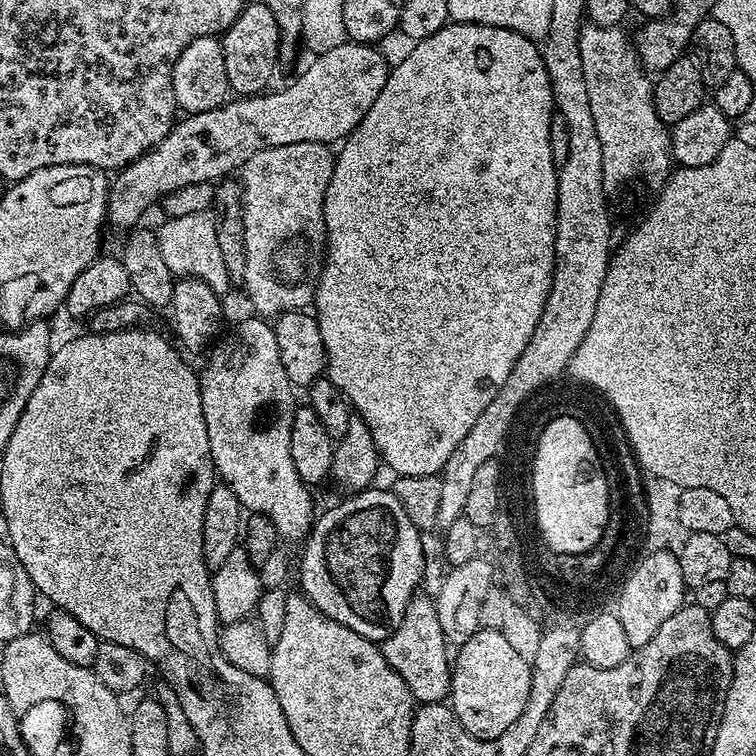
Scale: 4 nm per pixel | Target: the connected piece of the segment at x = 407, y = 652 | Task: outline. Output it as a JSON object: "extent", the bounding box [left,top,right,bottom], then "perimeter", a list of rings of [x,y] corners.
{"extent":[382,594,452,705],"perimeter":[[[417,594],[412,597],[398,630],[382,641],[382,651],[398,678],[410,686],[410,694],[417,705],[438,704],[449,699],[452,691],[450,645],[442,634],[436,601],[431,595]]]}

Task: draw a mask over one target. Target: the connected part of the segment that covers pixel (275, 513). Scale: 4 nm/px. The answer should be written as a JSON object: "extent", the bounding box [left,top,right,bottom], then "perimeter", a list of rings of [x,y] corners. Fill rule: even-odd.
{"extent":[198,319,314,542],"perimeter":[[[255,319],[242,321],[229,336],[221,335],[207,353],[204,369],[198,372],[212,466],[217,477],[238,494],[244,509],[266,515],[274,522],[281,541],[300,542],[312,530],[314,512],[312,516],[309,485],[298,478],[294,458],[290,458],[294,385],[286,378],[278,354],[275,327],[267,319]],[[268,407],[276,408],[276,417],[265,428],[259,428],[256,415]]]}

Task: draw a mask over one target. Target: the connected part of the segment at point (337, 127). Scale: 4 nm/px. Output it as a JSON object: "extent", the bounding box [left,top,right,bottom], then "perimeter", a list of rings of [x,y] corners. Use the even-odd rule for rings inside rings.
{"extent":[107,42,390,230],"perimeter":[[[345,42],[336,46],[334,50],[317,55],[312,61],[313,64],[281,92],[268,90],[258,96],[232,98],[214,110],[193,112],[177,119],[170,134],[166,134],[166,138],[162,138],[158,146],[154,146],[134,162],[119,169],[111,177],[108,185],[107,223],[111,227],[113,224],[116,228],[124,228],[123,230],[131,229],[143,221],[140,219],[143,218],[144,211],[155,200],[156,203],[163,201],[164,197],[174,190],[182,190],[182,186],[198,182],[212,184],[231,177],[239,173],[244,163],[254,158],[254,154],[258,154],[258,150],[286,146],[294,142],[318,142],[332,146],[343,141],[356,129],[358,122],[366,118],[370,106],[374,106],[374,98],[382,94],[382,86],[386,86],[386,78],[390,71],[389,64],[384,60],[379,47],[351,42]]]}

